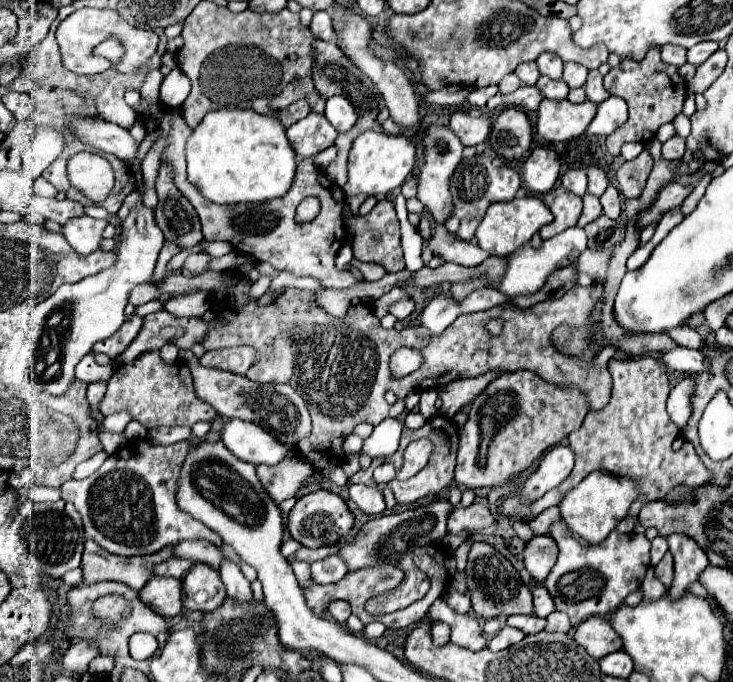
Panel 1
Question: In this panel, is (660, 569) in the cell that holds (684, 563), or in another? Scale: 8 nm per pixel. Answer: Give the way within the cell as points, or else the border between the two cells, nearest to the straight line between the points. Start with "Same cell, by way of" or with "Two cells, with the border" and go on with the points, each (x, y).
Two cells, with the border (666, 589), (669, 589), (671, 587), (674, 576), (673, 557), (672, 554), (668, 551)

